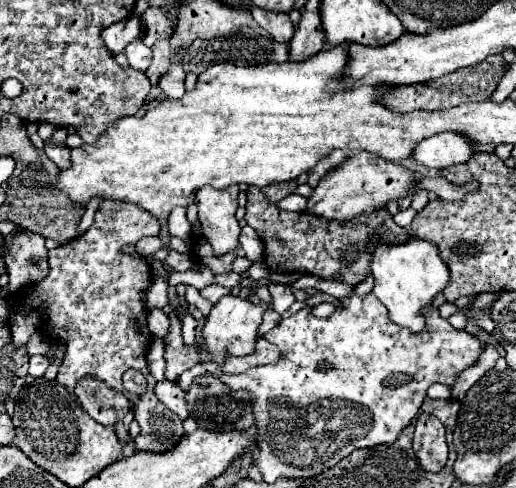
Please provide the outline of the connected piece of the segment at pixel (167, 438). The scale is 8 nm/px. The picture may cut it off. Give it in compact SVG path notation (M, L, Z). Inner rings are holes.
M104 201L92 227L84 235L50 251L50 275L44 281L16 293L18 305L26 303L42 307L40 333L66 347L58 381L68 387L68 391L74 391L76 381L82 377L94 375L108 387L128 395L122 385L122 375L128 369L144 373L148 389L144 395L132 395L130 401L136 403L139 435L148 435L148 447L144 447L148 453L172 451L184 437L184 427L182 419L164 407L164 403L154 395L156 379L148 371L146 363L146 353L152 341L146 323L148 309L144 303L144 291L152 285L150 267L142 255L124 255L120 249L126 243L136 245L142 237L158 233L158 219L136 205L116 205L114 201Z

